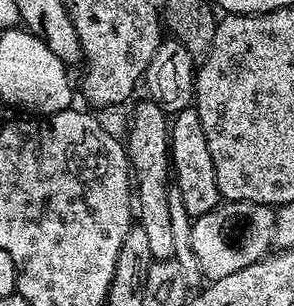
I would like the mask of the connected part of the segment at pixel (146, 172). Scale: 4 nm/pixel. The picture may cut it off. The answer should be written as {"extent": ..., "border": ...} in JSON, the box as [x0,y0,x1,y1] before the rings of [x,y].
{"extent":[124,99,176,261],"border":[[[143,99],[130,113],[130,131],[124,139],[131,174],[136,178],[136,209],[142,213],[154,213],[141,222],[148,231],[148,244],[155,261],[169,261],[176,251],[176,239],[172,236],[172,223],[166,216],[169,187],[172,183],[170,164],[170,126],[168,115],[159,105]]]}

